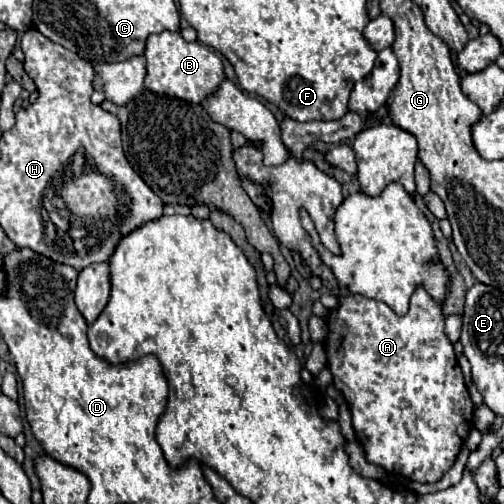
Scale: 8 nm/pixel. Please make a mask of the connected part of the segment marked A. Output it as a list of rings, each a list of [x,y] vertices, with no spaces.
[[[423,288],[413,292],[411,308],[405,316],[397,316],[385,302],[361,294],[343,296],[339,300],[341,306],[327,316],[327,362],[335,388],[343,392],[351,408],[353,428],[365,448],[367,462],[417,482],[437,482],[451,468],[463,440],[473,428],[473,404],[453,346],[443,332],[445,318],[439,304],[435,304]]]

